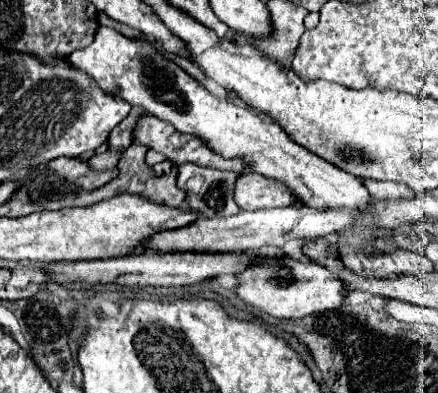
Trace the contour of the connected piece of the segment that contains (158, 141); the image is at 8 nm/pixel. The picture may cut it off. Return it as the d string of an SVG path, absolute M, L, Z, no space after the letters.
M143 116L143 120L139 120L139 128L135 128L135 142L165 154L177 166L185 162L193 162L199 166L235 170L247 174L247 168L243 168L239 160L223 160L215 156L215 152L203 148L203 142L197 136L181 134L171 124L153 116Z

